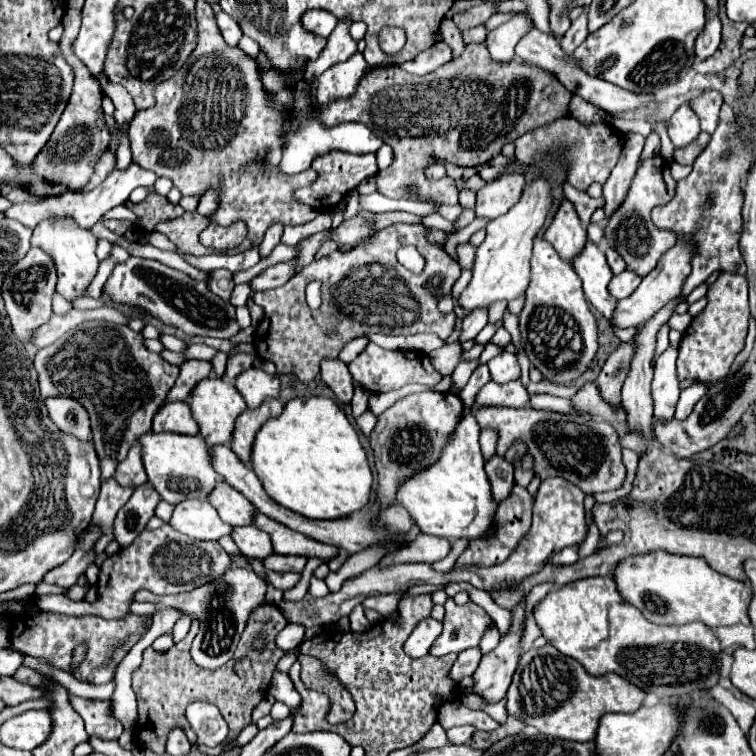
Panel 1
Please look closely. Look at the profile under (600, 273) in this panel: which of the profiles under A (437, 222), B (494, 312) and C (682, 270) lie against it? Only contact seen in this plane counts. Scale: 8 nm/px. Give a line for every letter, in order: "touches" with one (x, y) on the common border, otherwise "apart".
A: apart
B: apart
C: touches (613, 310)

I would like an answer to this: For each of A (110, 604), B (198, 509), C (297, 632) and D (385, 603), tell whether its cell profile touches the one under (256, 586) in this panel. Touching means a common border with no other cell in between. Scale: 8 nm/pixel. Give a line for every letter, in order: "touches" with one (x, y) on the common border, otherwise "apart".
A: touches (196, 587)
B: apart
C: apart
D: apart

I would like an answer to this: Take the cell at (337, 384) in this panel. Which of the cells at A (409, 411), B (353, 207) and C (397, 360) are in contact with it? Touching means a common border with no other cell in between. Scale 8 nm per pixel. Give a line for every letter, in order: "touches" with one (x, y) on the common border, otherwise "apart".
A: apart
B: apart
C: touches (351, 374)

